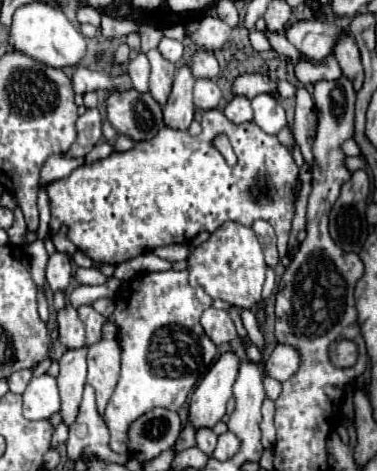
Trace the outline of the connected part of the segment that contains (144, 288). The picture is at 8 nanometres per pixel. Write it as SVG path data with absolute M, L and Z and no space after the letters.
M161 271L137 277L119 291L115 299L115 311L111 317L97 313L91 305L77 309L79 319L87 329L87 345L101 339L105 323L117 327L117 341L121 347L121 373L113 397L105 409L105 423L111 433L109 447L115 453L129 453L129 425L139 415L155 409L179 409L193 385L211 367L217 347L205 335L199 317L211 307L211 297L201 287L189 285L187 271Z

